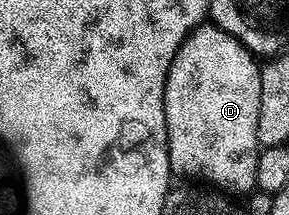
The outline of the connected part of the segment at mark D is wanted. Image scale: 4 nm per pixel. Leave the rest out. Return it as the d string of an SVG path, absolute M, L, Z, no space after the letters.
M204 23L191 30L169 67L165 83L163 102L172 174L196 177L199 180L196 182L206 183L227 195L247 195L255 189L257 159L261 148L257 139L257 119L261 115L260 68L256 54L219 25Z

